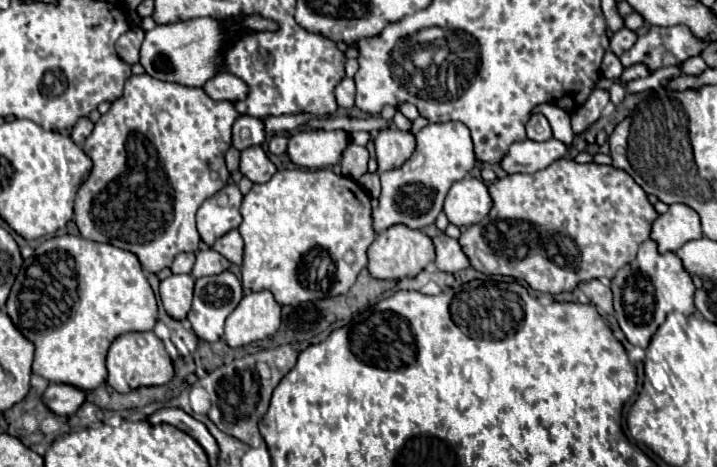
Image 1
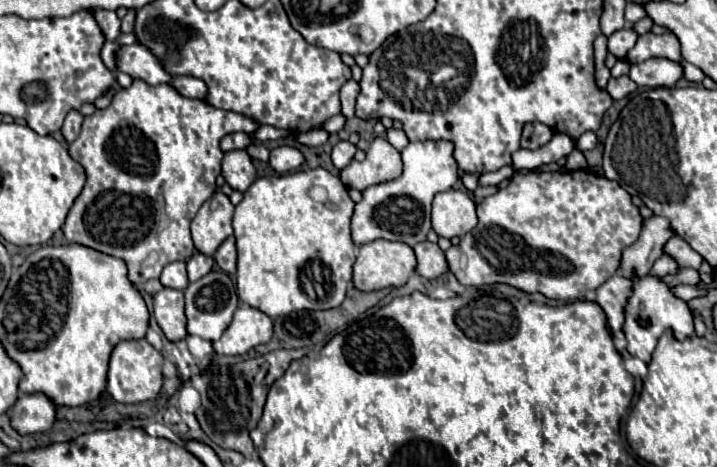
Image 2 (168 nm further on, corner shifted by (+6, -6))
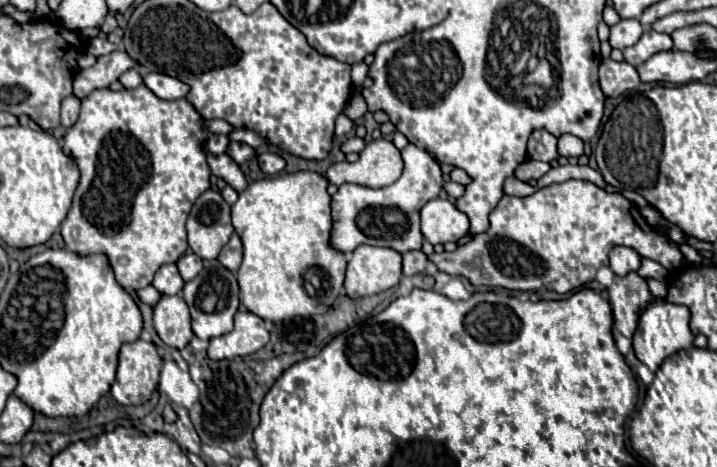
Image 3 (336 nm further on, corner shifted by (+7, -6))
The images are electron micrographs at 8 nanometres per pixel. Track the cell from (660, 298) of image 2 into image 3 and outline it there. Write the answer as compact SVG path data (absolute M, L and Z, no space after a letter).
M656 300L654 304L650 304L644 314L640 316L640 324L634 332L634 352L636 358L640 362L644 362L648 368L652 368L652 372L656 372L660 368L660 364L676 354L676 350L688 350L688 346L692 346L692 332L690 332L690 314L686 306L678 306L678 304L670 304L664 300Z

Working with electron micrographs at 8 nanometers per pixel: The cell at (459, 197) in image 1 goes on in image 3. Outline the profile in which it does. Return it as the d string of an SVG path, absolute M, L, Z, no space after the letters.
M434 198L420 210L420 230L430 244L458 242L468 234L468 226L468 216L446 198Z

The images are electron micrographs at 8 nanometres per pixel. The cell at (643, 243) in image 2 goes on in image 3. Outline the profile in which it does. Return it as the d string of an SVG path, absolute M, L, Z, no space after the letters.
M614 246L608 254L608 268L616 276L626 276L628 272L638 270L638 266L640 266L640 256L636 254L636 250L628 246Z

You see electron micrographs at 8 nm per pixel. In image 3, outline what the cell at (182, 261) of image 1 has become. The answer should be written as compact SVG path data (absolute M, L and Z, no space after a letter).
M164 264L164 266L156 272L152 286L154 286L160 294L174 296L174 294L180 294L180 290L182 290L182 286L184 286L184 280L180 278L176 264Z

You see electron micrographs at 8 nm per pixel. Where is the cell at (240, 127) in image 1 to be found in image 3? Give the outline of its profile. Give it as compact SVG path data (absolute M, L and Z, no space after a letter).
M220 134L208 136L208 150L212 154L224 154L226 148L228 148L228 136L220 136Z

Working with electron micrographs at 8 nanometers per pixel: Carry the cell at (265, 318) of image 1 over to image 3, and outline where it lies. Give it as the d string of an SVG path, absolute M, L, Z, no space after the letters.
M238 312L234 316L234 330L210 340L208 356L212 360L248 356L258 352L268 342L268 338L270 334L260 316L250 312Z

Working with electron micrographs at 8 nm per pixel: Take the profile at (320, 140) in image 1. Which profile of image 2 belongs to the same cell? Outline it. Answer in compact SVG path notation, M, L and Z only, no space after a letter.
M277 146L271 150L271 158L269 164L277 170L277 172L291 172L297 170L299 166L305 164L305 156L301 150L297 150L295 146Z

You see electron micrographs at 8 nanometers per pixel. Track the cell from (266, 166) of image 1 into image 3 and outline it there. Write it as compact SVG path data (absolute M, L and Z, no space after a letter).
M202 144L202 148L204 148L204 154L206 154L206 158L208 158L210 172L212 172L214 176L224 178L236 192L240 192L240 190L246 188L246 180L244 180L244 174L242 174L242 170L240 170L240 166L238 166L228 154L214 156L214 154L210 154L210 152L206 150L204 144Z

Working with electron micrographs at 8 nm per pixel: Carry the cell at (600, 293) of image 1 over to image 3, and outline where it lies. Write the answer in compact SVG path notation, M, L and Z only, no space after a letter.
M636 272L624 278L616 276L614 284L608 288L608 294L610 294L612 312L614 312L614 326L626 338L632 338L644 306L648 306L648 302L654 302L656 298L650 294L648 284L644 292L644 278L638 276Z

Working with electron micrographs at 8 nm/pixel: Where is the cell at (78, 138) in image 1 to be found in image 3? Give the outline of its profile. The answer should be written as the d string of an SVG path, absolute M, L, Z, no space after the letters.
M70 94L62 102L62 114L60 114L62 116L62 126L64 128L70 128L76 122L78 114L80 114L80 100L74 94Z

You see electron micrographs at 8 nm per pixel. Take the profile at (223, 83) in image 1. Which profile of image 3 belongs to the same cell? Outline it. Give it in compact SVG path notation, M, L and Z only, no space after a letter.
M150 72L144 74L144 84L162 100L178 100L184 98L188 94L188 84L180 82L178 78L166 76L166 74L158 74L158 72Z

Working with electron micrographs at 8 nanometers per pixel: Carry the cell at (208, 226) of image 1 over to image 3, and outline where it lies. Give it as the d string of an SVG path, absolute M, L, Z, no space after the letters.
M206 190L194 202L188 216L188 244L204 260L214 260L234 232L230 222L230 204L216 190Z

